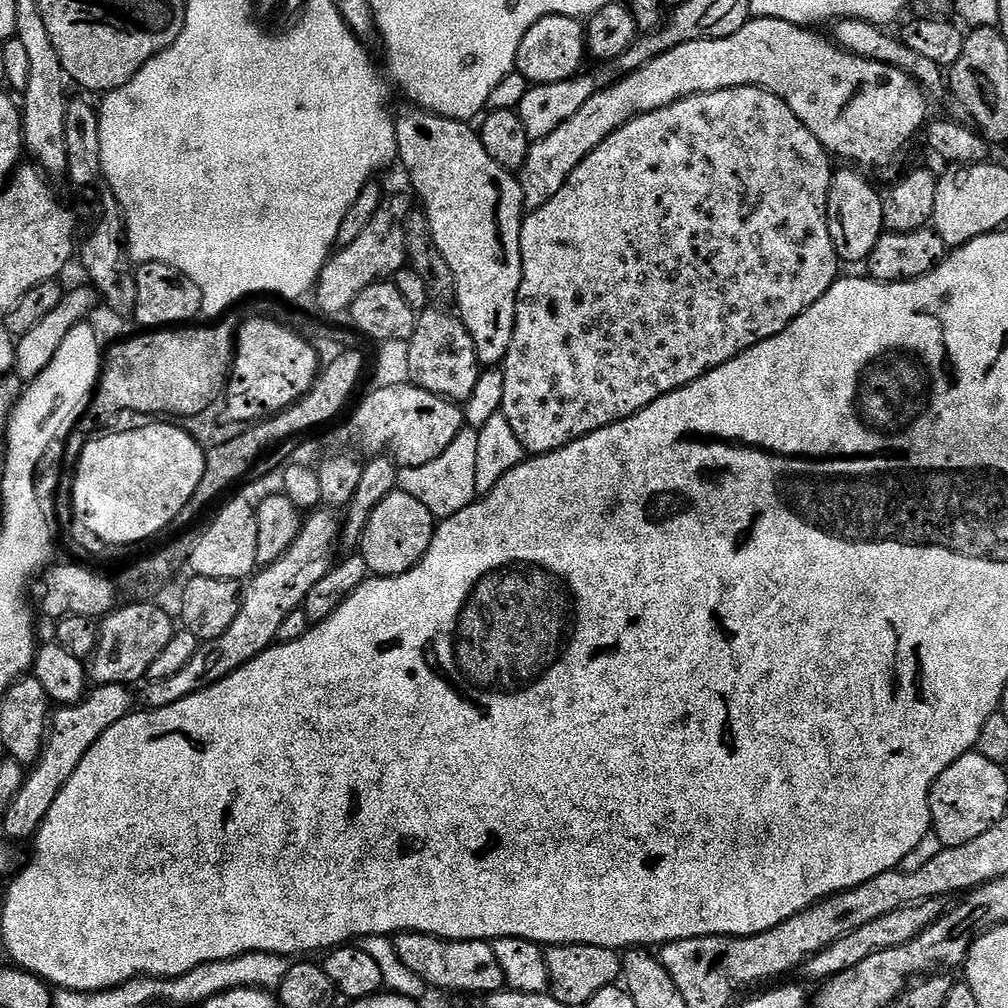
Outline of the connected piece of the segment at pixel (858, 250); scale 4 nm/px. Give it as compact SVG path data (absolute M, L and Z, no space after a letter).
M840 166L833 171L828 195L828 225L834 250L845 265L863 265L868 255L878 246L878 238L883 236L884 196L876 193L876 188L867 180L863 171L852 166Z

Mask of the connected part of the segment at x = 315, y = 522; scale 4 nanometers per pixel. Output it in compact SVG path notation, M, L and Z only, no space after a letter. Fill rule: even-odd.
M332 510L309 511L290 550L286 550L286 554L282 554L282 558L273 564L263 565L243 585L238 618L234 618L230 630L218 638L201 643L198 654L194 654L194 658L190 658L188 665L178 670L178 674L171 678L148 680L139 689L139 703L141 700L145 709L174 706L174 702L182 702L182 698L190 698L190 694L198 694L203 688L222 682L222 678L234 674L234 670L246 666L246 662L277 643L276 635L283 620L303 605L306 594L310 594L310 586L326 578L338 560L336 544L338 548L342 540L342 520L336 516L339 515Z

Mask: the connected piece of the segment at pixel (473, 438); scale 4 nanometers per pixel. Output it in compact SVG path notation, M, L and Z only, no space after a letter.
M465 427L445 453L425 466L403 468L397 473L399 491L408 493L418 502L422 502L432 516L441 520L460 513L475 501L475 461L478 458L478 430Z

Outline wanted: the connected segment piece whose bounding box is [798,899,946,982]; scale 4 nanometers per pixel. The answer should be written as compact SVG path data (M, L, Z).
M943 899L923 900L920 904L911 904L898 910L890 910L890 914L882 914L882 918L874 918L874 922L866 922L866 926L858 926L858 930L850 930L850 934L842 934L838 942L830 942L826 950L818 950L818 954L811 956L798 970L799 975L804 975L808 980L823 982L842 974L846 970L854 970L858 962L870 958L870 954L878 954L882 950L894 950L894 946L906 946L922 930L930 927L935 920L943 916L946 904Z

